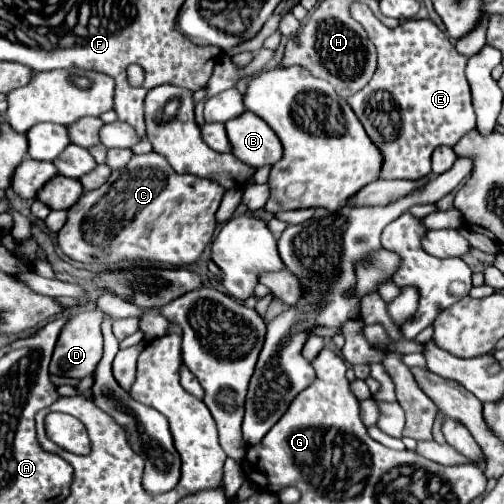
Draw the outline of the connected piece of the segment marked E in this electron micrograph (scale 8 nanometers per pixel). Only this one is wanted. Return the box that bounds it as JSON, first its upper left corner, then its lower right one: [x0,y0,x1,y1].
[347,3,475,179]

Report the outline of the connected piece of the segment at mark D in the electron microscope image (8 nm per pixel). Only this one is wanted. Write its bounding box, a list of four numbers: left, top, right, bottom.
[49,309,105,379]

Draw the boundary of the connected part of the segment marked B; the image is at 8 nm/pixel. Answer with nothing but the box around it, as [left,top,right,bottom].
[225,111,283,169]

